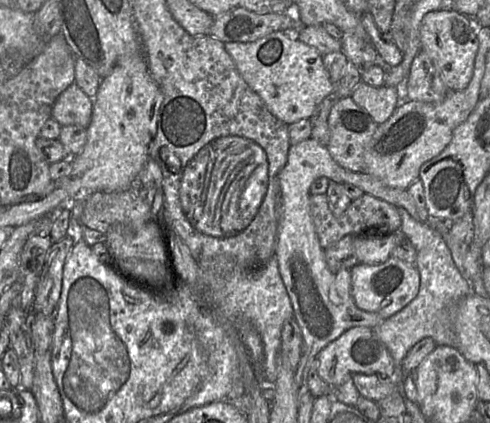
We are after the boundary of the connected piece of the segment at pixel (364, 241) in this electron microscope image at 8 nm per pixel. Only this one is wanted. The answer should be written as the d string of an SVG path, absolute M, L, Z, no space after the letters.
M398 232L376 239L347 235L324 250L325 260L332 270L351 268L360 264L378 264L391 257Z

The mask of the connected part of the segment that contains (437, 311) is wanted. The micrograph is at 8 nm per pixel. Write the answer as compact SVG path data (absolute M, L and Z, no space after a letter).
M398 207L398 211L402 219L399 231L410 240L417 251L416 268L420 274L420 287L418 294L409 304L384 320L374 330L399 367L407 352L426 337L432 338L437 345L456 347L454 308L472 293L472 288L456 266L441 235L428 225L416 221L405 208Z

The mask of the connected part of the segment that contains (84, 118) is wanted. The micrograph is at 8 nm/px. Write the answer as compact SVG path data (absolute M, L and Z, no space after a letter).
M72 83L55 100L51 118L62 127L76 125L87 128L93 113L93 99L76 83Z

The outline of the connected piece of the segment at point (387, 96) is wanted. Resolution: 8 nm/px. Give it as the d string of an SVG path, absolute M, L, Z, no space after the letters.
M361 81L351 98L358 106L364 108L377 124L382 124L397 108L398 87L373 87Z

